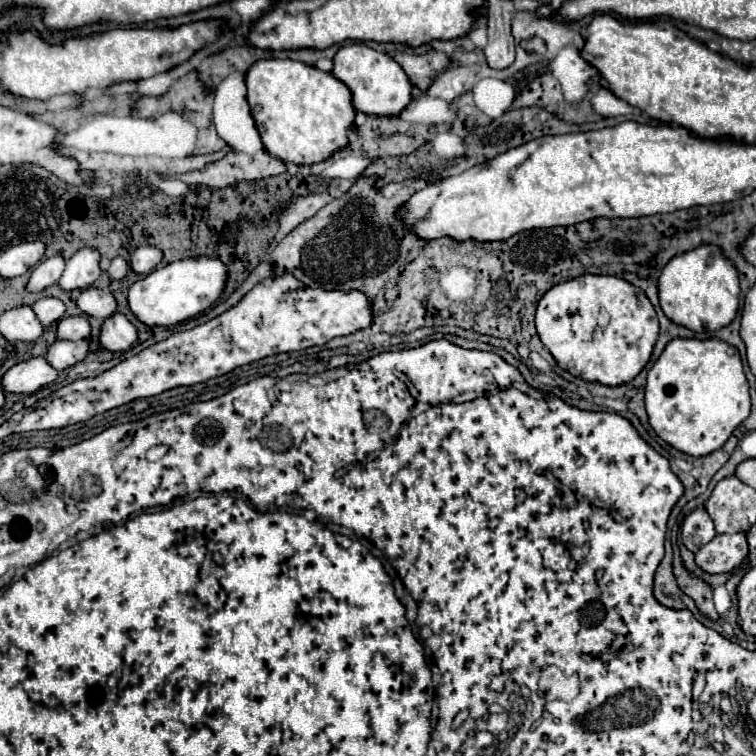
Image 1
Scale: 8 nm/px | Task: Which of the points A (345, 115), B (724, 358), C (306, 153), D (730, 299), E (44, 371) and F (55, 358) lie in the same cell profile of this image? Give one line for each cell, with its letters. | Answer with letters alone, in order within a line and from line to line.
A C
B
D
E
F

